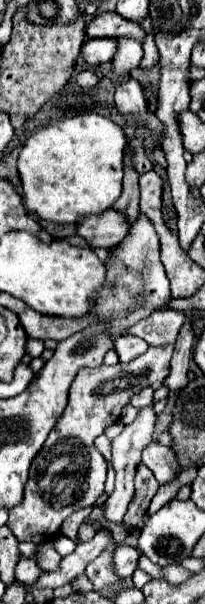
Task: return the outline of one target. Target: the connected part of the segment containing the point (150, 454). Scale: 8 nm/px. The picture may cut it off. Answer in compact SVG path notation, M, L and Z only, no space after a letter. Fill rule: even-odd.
M152 442L144 450L142 462L152 470L152 474L156 476L156 480L160 484L168 484L168 482L176 480L176 472L180 470L180 462L174 456L174 452L168 446L162 446L158 442Z

